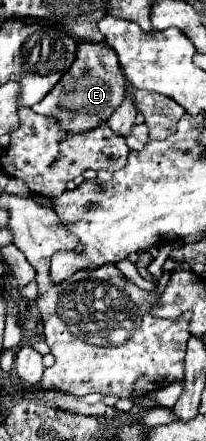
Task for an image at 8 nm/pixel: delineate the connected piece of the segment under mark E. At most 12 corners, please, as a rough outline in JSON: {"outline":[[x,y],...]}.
{"outline":[[80,43],[32,109],[68,131],[106,121],[126,93],[116,53]]}

